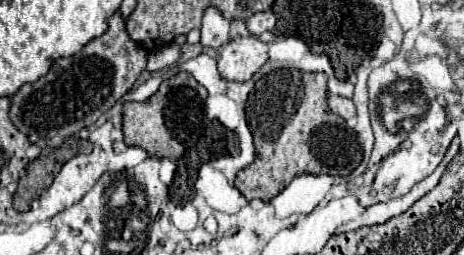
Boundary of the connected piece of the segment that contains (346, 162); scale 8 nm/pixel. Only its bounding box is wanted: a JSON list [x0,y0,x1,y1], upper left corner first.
[235,70,363,202]

